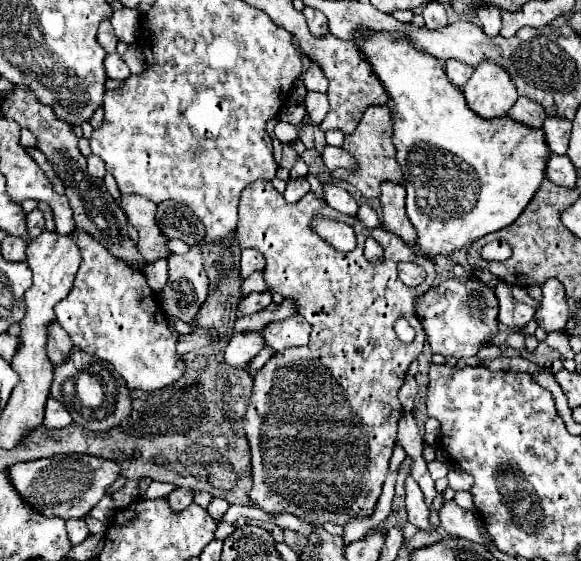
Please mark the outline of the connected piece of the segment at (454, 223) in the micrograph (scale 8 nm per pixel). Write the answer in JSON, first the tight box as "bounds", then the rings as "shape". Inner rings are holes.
{"bounds":[352,31,550,257],"shape":[[[356,31],[352,35],[364,61],[370,63],[374,75],[384,85],[392,101],[392,143],[396,145],[396,161],[404,173],[402,185],[406,189],[406,211],[408,219],[418,231],[418,249],[432,257],[448,255],[488,233],[514,223],[532,201],[544,179],[550,149],[546,145],[542,127],[530,129],[528,125],[512,121],[510,117],[484,119],[476,115],[468,107],[462,89],[458,89],[446,77],[444,63],[410,45],[408,37],[392,37],[386,31]]]}

